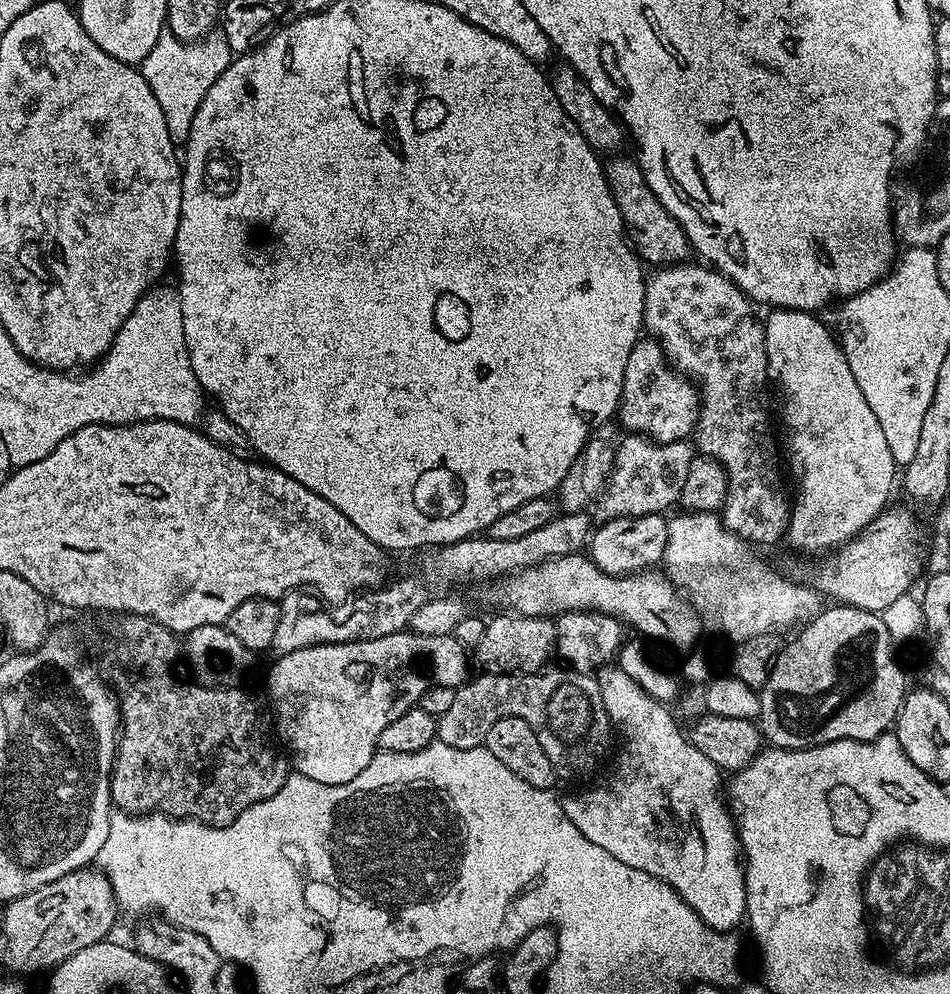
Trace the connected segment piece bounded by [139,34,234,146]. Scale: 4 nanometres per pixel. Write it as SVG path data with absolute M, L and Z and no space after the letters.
M164 34L154 46L154 50L146 54L146 58L139 65L139 70L146 78L150 90L154 90L154 98L158 98L162 114L166 114L173 144L187 145L194 114L198 114L198 106L202 106L206 90L214 86L216 79L231 66L233 59L231 46L220 34L209 34L191 42L179 40L177 36L171 34Z

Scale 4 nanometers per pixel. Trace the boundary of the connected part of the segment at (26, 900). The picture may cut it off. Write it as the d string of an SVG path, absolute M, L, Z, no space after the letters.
M85 866L25 896L17 895L15 899L7 901L5 908L8 909L4 912L4 960L16 971L13 973L47 973L66 962L66 958L78 954L78 950L86 950L86 946L94 946L109 939L108 931L115 926L118 913L116 895L103 871L92 870Z

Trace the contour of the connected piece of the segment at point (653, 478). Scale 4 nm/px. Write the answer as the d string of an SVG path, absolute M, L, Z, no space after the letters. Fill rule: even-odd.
M628 438L616 449L616 462L612 473L608 475L608 483L595 501L595 519L603 522L617 520L623 516L654 516L667 513L671 504L675 505L682 494L682 485L686 482L686 470L690 470L690 462L694 459L694 448L688 440L679 440L669 444L657 444L644 438Z

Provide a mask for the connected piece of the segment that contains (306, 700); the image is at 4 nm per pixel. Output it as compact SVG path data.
M411 630L370 641L314 644L279 657L268 672L268 696L272 699L275 731L288 739L291 767L299 775L323 784L345 784L350 778L358 778L378 751L378 734L394 718L402 718L406 710L419 705L422 694L433 685L459 688L470 676L468 660L470 664L469 653L455 635L427 636Z

